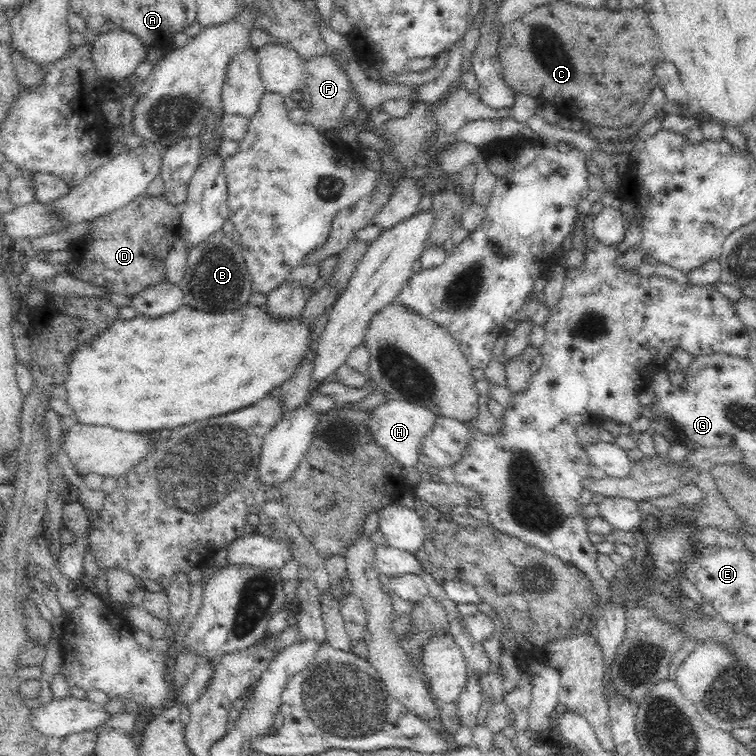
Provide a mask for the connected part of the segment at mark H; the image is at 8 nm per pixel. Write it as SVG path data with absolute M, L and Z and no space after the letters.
M386 399L370 411L367 428L374 441L402 467L416 467L421 441L434 427L436 414L428 408L403 400Z

